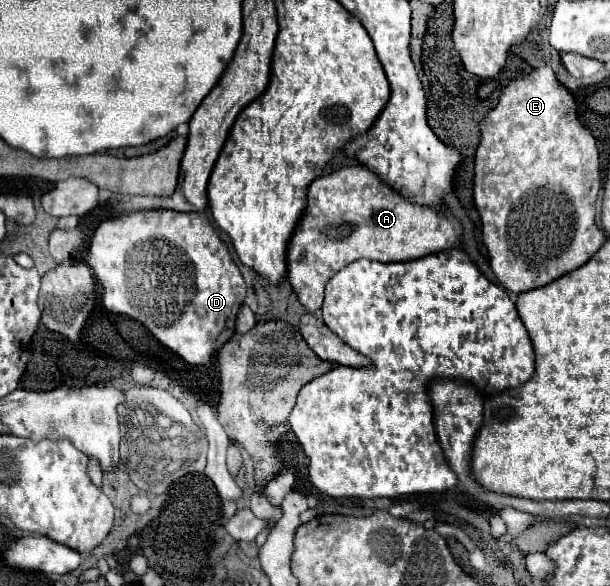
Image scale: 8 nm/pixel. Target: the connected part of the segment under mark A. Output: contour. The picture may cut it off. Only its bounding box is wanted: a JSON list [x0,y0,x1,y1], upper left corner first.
[285,166,461,312]

